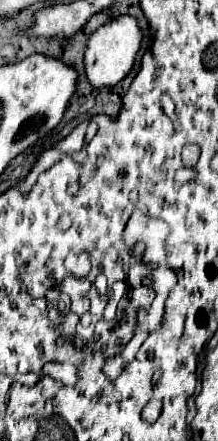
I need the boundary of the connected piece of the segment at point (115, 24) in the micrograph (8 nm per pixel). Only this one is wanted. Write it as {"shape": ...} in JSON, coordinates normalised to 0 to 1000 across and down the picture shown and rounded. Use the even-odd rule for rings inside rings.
{"shape":[[[541,36],[541,41],[505,45],[495,54],[459,59],[404,86],[404,104],[394,104],[394,118],[385,118],[404,186],[431,200],[514,200],[514,195],[532,195],[550,181],[569,181],[596,168],[596,159],[624,141],[624,127],[642,118],[642,100],[651,100],[651,73],[633,63],[624,41],[606,41],[606,36]]]}

